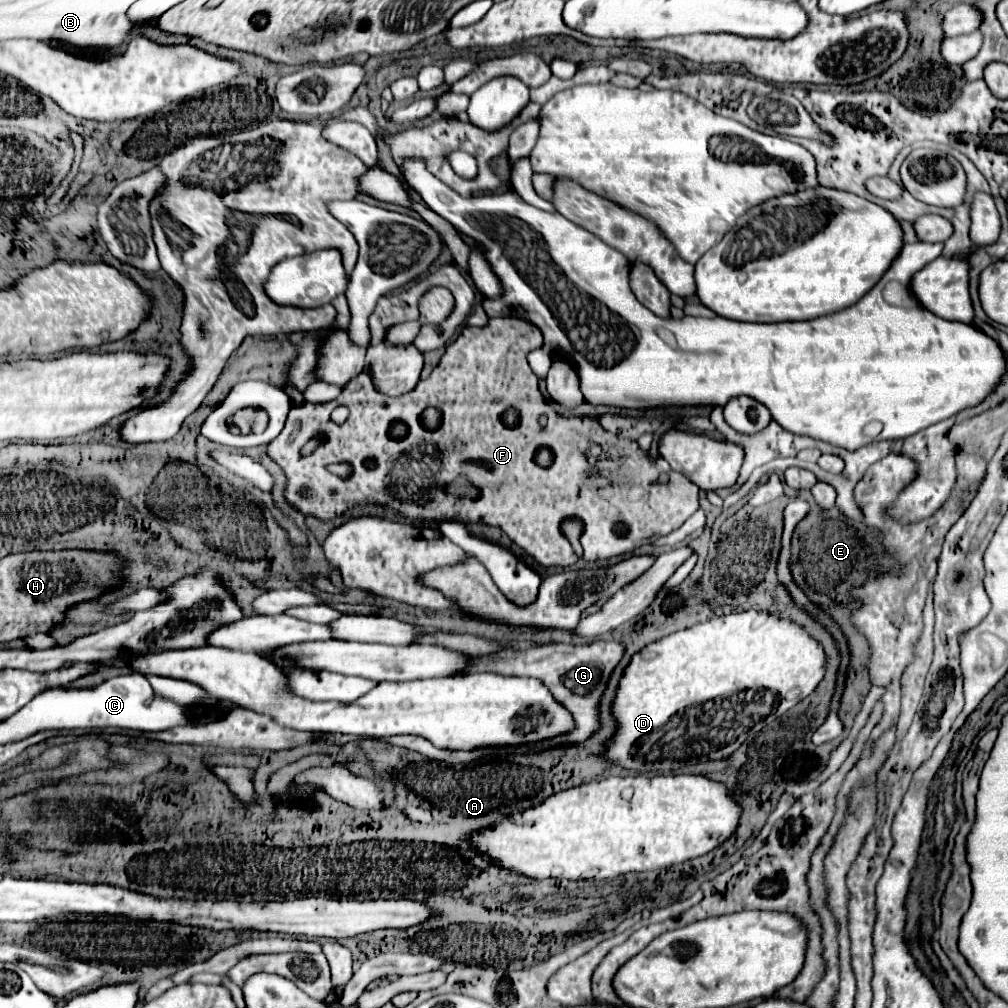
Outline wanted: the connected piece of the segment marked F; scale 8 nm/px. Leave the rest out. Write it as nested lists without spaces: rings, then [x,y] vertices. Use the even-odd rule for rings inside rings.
[[[506,315],[506,317],[492,317],[492,319],[490,319],[490,321],[488,321],[488,325],[486,325],[486,327],[468,327],[468,325],[466,325],[466,327],[464,327],[464,329],[462,329],[462,333],[460,333],[460,335],[458,335],[458,339],[456,339],[456,341],[454,341],[454,343],[452,343],[452,345],[448,345],[448,347],[446,347],[446,353],[444,353],[444,357],[442,357],[442,359],[440,359],[440,363],[438,363],[438,365],[436,365],[436,367],[434,367],[434,371],[432,371],[432,373],[430,373],[430,377],[428,377],[428,379],[420,379],[420,381],[418,381],[418,385],[416,385],[416,387],[414,387],[414,389],[412,389],[412,391],[408,391],[408,393],[406,393],[406,395],[400,395],[400,397],[384,397],[384,395],[382,395],[382,393],[378,393],[378,391],[376,391],[376,387],[374,387],[374,385],[372,385],[372,379],[370,379],[370,375],[368,375],[368,373],[366,373],[366,371],[362,371],[362,373],[360,373],[360,375],[356,375],[356,377],[354,377],[354,379],[352,379],[352,381],[348,381],[348,385],[344,385],[344,387],[342,387],[342,393],[340,393],[340,395],[338,395],[338,397],[336,397],[336,399],[334,399],[334,401],[328,401],[328,403],[322,403],[322,405],[312,405],[312,403],[304,403],[304,405],[302,405],[302,407],[292,407],[292,409],[290,409],[290,413],[288,413],[288,419],[286,419],[286,423],[284,423],[284,429],[282,429],[282,433],[280,433],[280,435],[278,435],[278,437],[276,437],[276,439],[274,439],[274,441],[270,441],[270,443],[268,443],[268,445],[266,445],[266,455],[268,455],[268,457],[270,457],[270,459],[272,459],[272,461],[276,461],[276,463],[278,463],[278,465],[280,465],[280,467],[282,467],[282,471],[284,471],[284,475],[286,475],[286,487],[284,487],[284,497],[286,497],[286,503],[288,503],[288,505],[290,505],[290,507],[294,507],[294,509],[296,509],[296,511],[302,511],[302,513],[304,513],[304,515],[306,515],[306,517],[318,517],[318,519],[320,519],[320,521],[330,521],[330,519],[336,519],[336,517],[340,517],[340,515],[342,515],[342,513],[346,513],[346,511],[348,511],[348,509],[352,509],[352,507],[356,507],[356,505],[372,505],[372,503],[374,503],[374,505],[384,505],[384,507],[388,507],[388,509],[394,509],[394,511],[396,511],[396,513],[398,513],[398,515],[400,515],[400,517],[402,517],[402,519],[406,519],[406,521],[414,521],[414,523],[416,523],[416,521],[436,521],[436,523],[440,523],[440,521],[462,521],[462,523],[486,523],[486,525],[496,525],[496,527],[500,527],[500,529],[502,529],[502,531],[504,531],[504,533],[506,533],[506,535],[508,535],[508,537],[510,537],[510,539],[512,539],[512,543],[516,543],[516,545],[518,545],[518,547],[520,547],[520,549],[522,549],[522,551],[526,551],[526,553],[528,553],[528,555],[532,555],[532,557],[534,557],[534,559],[536,559],[536,561],[538,561],[538,563],[540,563],[540,565],[544,565],[544,567],[570,567],[570,565],[574,565],[574,563],[576,563],[576,561],[578,561],[578,555],[576,555],[576,553],[574,553],[574,549],[572,549],[572,545],[570,545],[570,543],[568,543],[568,541],[564,541],[564,533],[562,533],[562,527],[560,527],[560,525],[562,525],[562,521],[566,521],[566,519],[572,519],[572,517],[576,517],[576,519],[580,519],[580,521],[582,521],[582,525],[584,525],[584,527],[582,527],[582,535],[580,535],[580,545],[582,545],[582,549],[584,549],[584,559],[586,559],[586,561],[602,561],[602,559],[610,559],[610,557],[616,557],[616,555],[622,555],[622,553],[628,553],[628,551],[632,551],[632,549],[636,549],[636,547],[640,547],[640,545],[642,545],[642,543],[644,543],[644,541],[648,541],[648,539],[652,539],[652,537],[662,537],[662,535],[668,535],[668,533],[670,533],[670,531],[674,531],[674,529],[678,529],[678,527],[680,527],[680,525],[682,525],[682,523],[684,523],[684,521],[686,521],[686,519],[688,519],[688,517],[690,517],[690,515],[692,515],[692,513],[694,513],[694,511],[696,511],[696,509],[698,509],[698,507],[700,507],[700,505],[698,505],[698,491],[700,491],[700,489],[698,489],[698,487],[696,487],[696,485],[694,485],[694,483],[692,483],[692,481],[688,481],[688,477],[684,477],[684,475],[682,475],[682,473],[678,473],[678,471],[674,471],[674,469],[672,469],[672,467],[670,467],[670,465],[668,465],[668,463],[666,463],[666,461],[664,461],[664,459],[662,459],[662,457],[658,457],[658,459],[650,459],[650,457],[648,457],[648,455],[646,455],[646,453],[642,453],[642,451],[640,451],[640,449],[638,449],[638,445],[636,445],[636,441],[632,441],[632,439],[618,439],[618,437],[616,437],[616,435],[612,435],[612,433],[606,433],[606,431],[604,431],[604,429],[602,429],[602,427],[600,427],[600,425],[598,425],[598,421],[596,421],[596,419],[590,419],[590,417],[574,417],[574,415],[572,415],[572,417],[568,417],[568,415],[558,415],[558,413],[554,413],[554,405],[552,405],[552,403],[550,403],[550,401],[544,401],[544,397],[542,397],[542,395],[540,395],[540,393],[538,393],[538,377],[536,377],[536,375],[534,375],[534,373],[532,373],[532,369],[530,369],[530,365],[528,365],[528,361],[526,361],[526,355],[528,355],[528,353],[530,353],[530,351],[534,351],[534,349],[536,349],[536,345],[534,345],[534,343],[540,343],[540,337],[542,337],[542,333],[540,333],[540,329],[536,329],[536,327],[534,327],[534,325],[532,325],[532,323],[530,323],[530,321],[526,321],[526,319],[520,319],[520,317],[514,317],[514,315]],[[338,405],[346,405],[346,407],[348,407],[348,409],[350,409],[350,415],[348,415],[348,419],[346,419],[346,421],[344,421],[344,423],[342,423],[342,425],[340,425],[340,427],[338,427],[338,425],[336,425],[336,423],[334,423],[334,421],[332,421],[332,419],[330,419],[330,413],[332,413],[332,409],[336,409],[336,407],[338,407]],[[426,407],[436,407],[436,409],[440,409],[440,411],[442,411],[442,421],[440,421],[440,427],[438,427],[438,429],[426,429],[426,427],[424,427],[424,425],[422,425],[422,421],[418,421],[418,419],[420,419],[420,415],[422,415],[422,411],[424,411],[424,409],[426,409]],[[506,409],[518,409],[518,411],[520,411],[520,413],[518,413],[518,423],[516,423],[516,425],[512,425],[512,427],[508,427],[508,423],[506,423],[506,421],[504,421],[504,413],[506,413]],[[394,423],[404,423],[404,425],[406,425],[406,427],[408,427],[408,433],[406,433],[406,437],[404,437],[404,439],[388,439],[388,431],[390,431],[390,427],[392,427],[392,425],[394,425]],[[316,435],[324,435],[324,441],[322,441],[322,443],[320,443],[320,445],[318,445],[318,447],[316,447],[316,449],[314,449],[314,451],[312,451],[312,455],[310,455],[310,457],[304,457],[304,455],[302,455],[302,453],[300,453],[300,449],[302,449],[302,447],[304,447],[304,443],[306,443],[306,441],[310,441],[310,439],[312,439],[312,437],[316,437]],[[368,461],[374,461],[374,467],[368,467],[368,465],[366,465],[366,463],[368,463]],[[330,463],[348,463],[348,465],[350,465],[350,467],[352,467],[352,473],[350,473],[350,475],[348,475],[348,477],[346,477],[346,479],[340,479],[340,477],[336,477],[336,475],[332,475],[332,473],[328,473],[328,469],[326,469],[326,465],[330,465]],[[458,475],[464,475],[464,477],[466,477],[466,479],[468,479],[468,481],[470,481],[470,483],[472,483],[472,485],[474,485],[474,487],[476,487],[476,489],[478,489],[478,491],[476,491],[476,495],[474,495],[474,491],[466,491],[466,493],[450,493],[450,491],[448,491],[448,485],[450,485],[450,483],[452,483],[452,481],[454,481],[454,479],[456,479],[456,477],[458,477]],[[624,489],[628,489],[628,491],[636,491],[636,493],[640,493],[640,497],[636,497],[636,501],[640,501],[640,521],[630,521],[630,523],[628,523],[628,537],[626,537],[626,535],[622,535],[622,537],[620,537],[620,535],[616,535],[616,533],[614,533],[614,525],[616,525],[616,523],[620,523],[620,507],[618,507],[618,503],[616,503],[616,501],[620,501],[620,493],[624,493]]]

